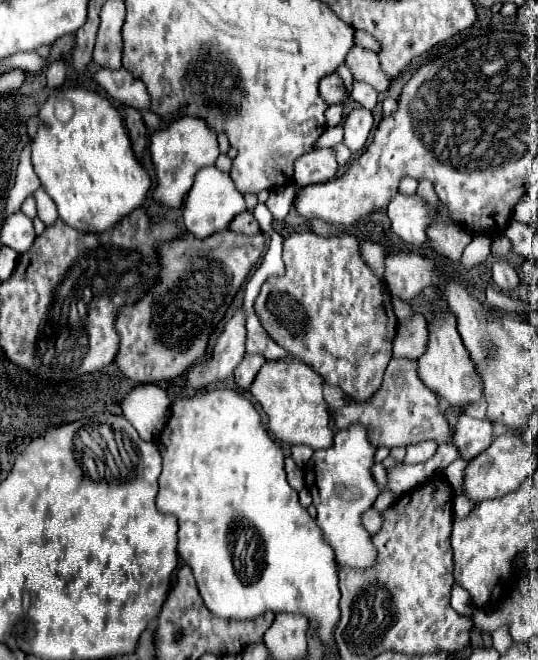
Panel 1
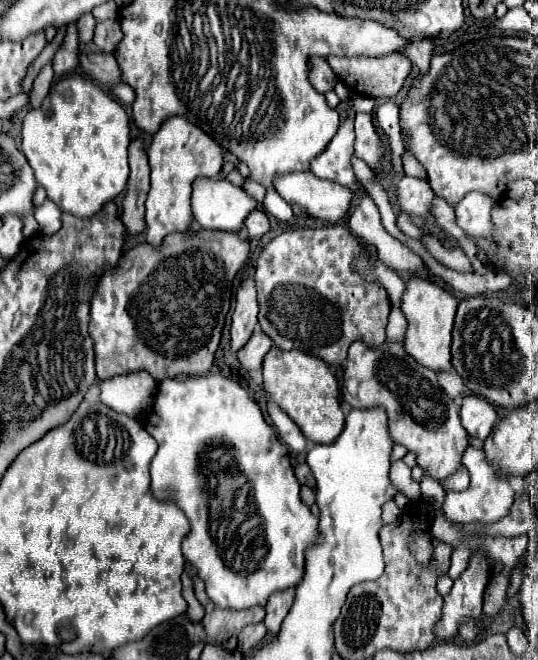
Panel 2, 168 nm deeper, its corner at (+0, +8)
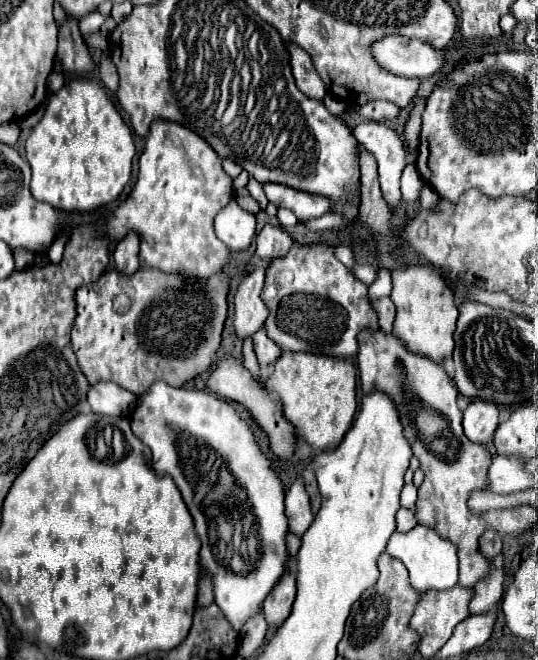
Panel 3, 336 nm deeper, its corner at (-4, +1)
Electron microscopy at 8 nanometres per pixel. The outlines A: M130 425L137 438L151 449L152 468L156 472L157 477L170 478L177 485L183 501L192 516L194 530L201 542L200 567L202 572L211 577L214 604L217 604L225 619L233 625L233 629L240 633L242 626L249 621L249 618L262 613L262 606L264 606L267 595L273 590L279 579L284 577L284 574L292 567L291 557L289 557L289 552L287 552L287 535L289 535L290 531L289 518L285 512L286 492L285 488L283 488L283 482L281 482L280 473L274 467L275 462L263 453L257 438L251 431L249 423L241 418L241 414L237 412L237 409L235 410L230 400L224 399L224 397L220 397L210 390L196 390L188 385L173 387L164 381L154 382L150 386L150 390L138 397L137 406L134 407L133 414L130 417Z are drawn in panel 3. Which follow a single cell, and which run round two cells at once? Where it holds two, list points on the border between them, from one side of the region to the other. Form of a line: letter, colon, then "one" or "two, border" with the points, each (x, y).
A: one

